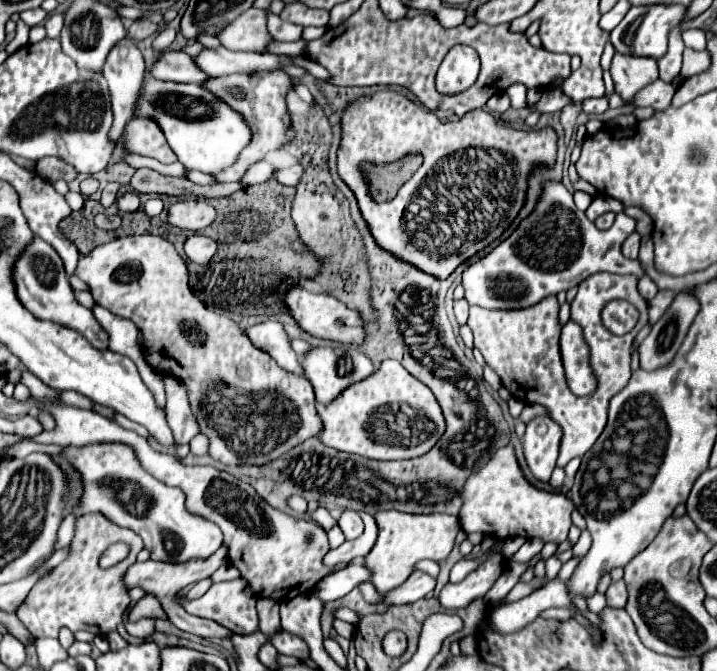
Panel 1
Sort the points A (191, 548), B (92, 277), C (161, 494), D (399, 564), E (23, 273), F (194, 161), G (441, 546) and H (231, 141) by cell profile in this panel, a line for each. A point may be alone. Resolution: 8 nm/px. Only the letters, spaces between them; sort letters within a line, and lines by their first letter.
A C
B
D G
E
F H

